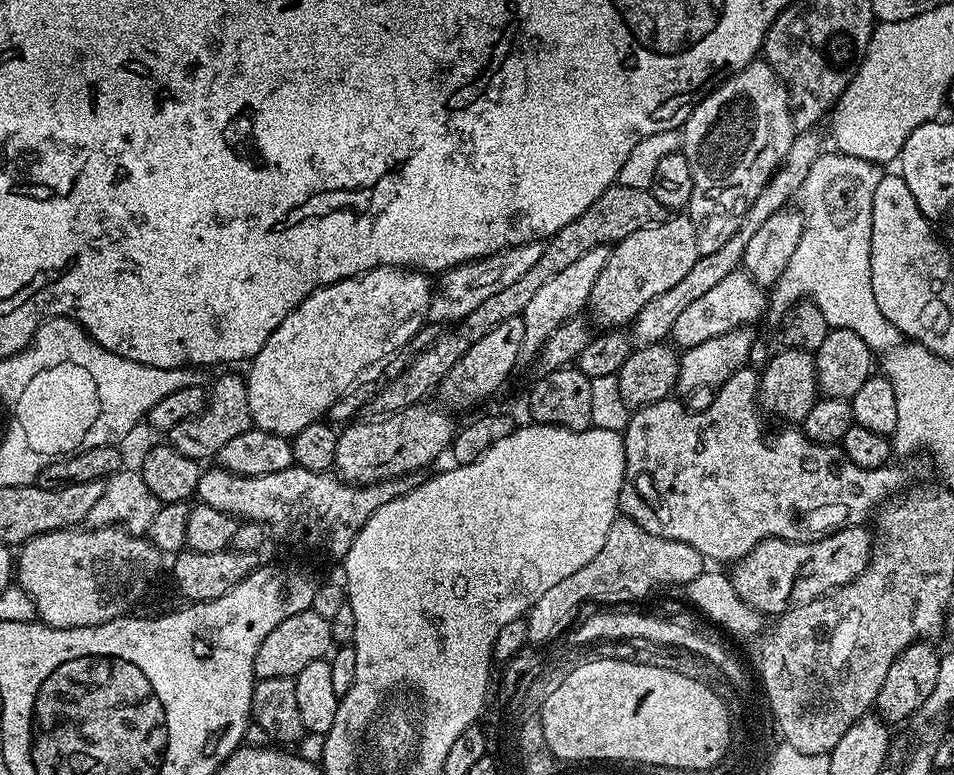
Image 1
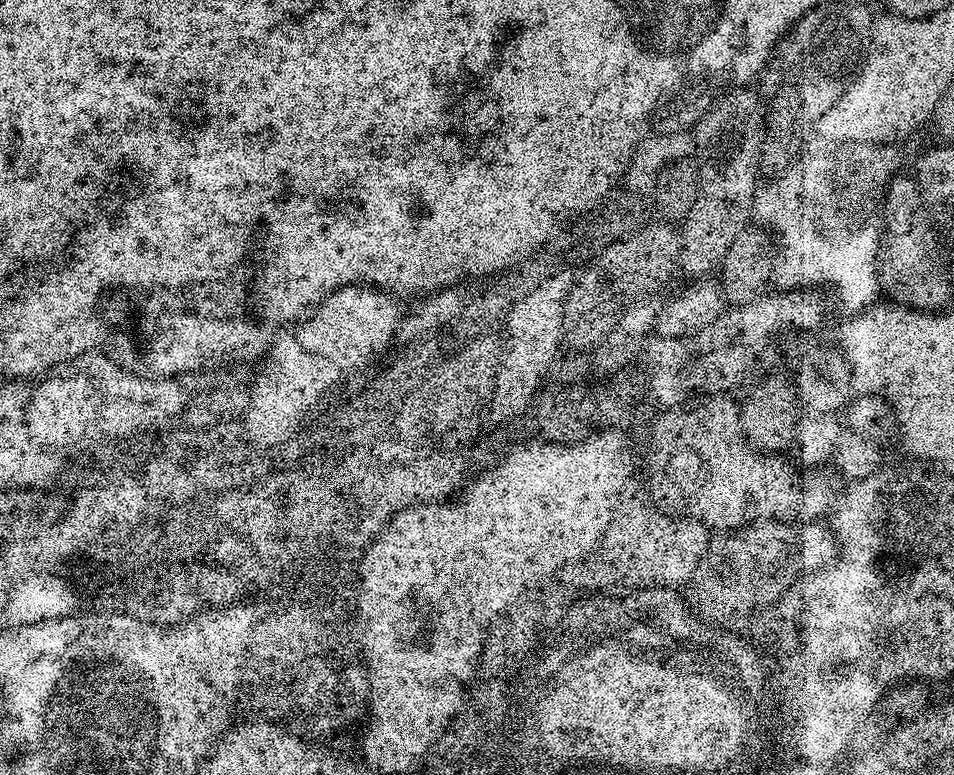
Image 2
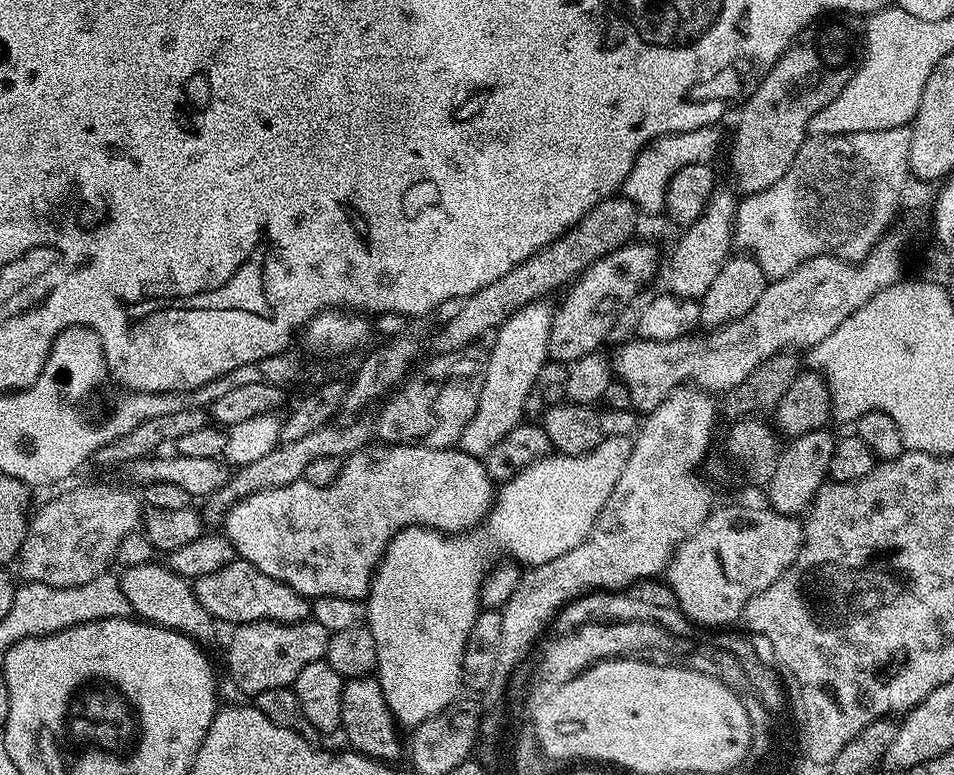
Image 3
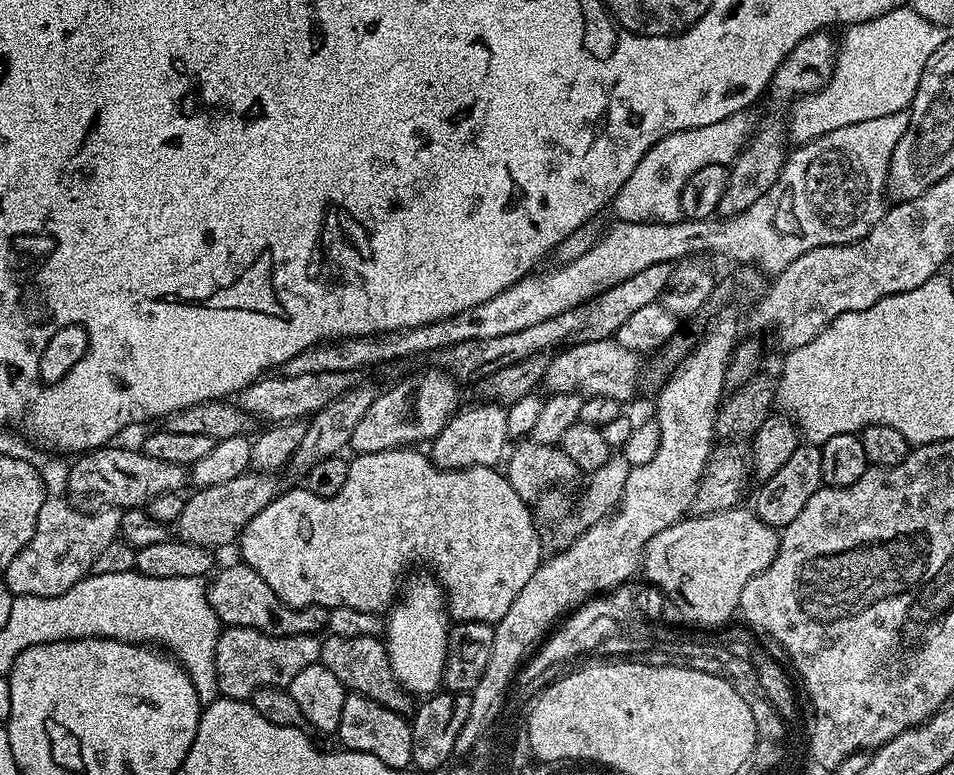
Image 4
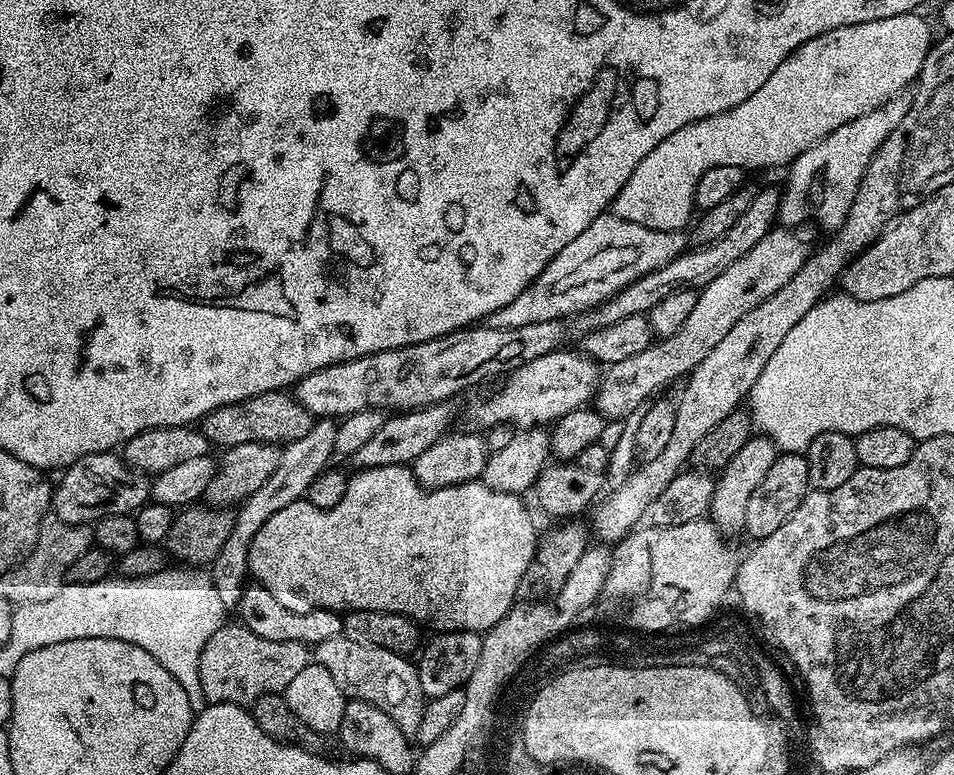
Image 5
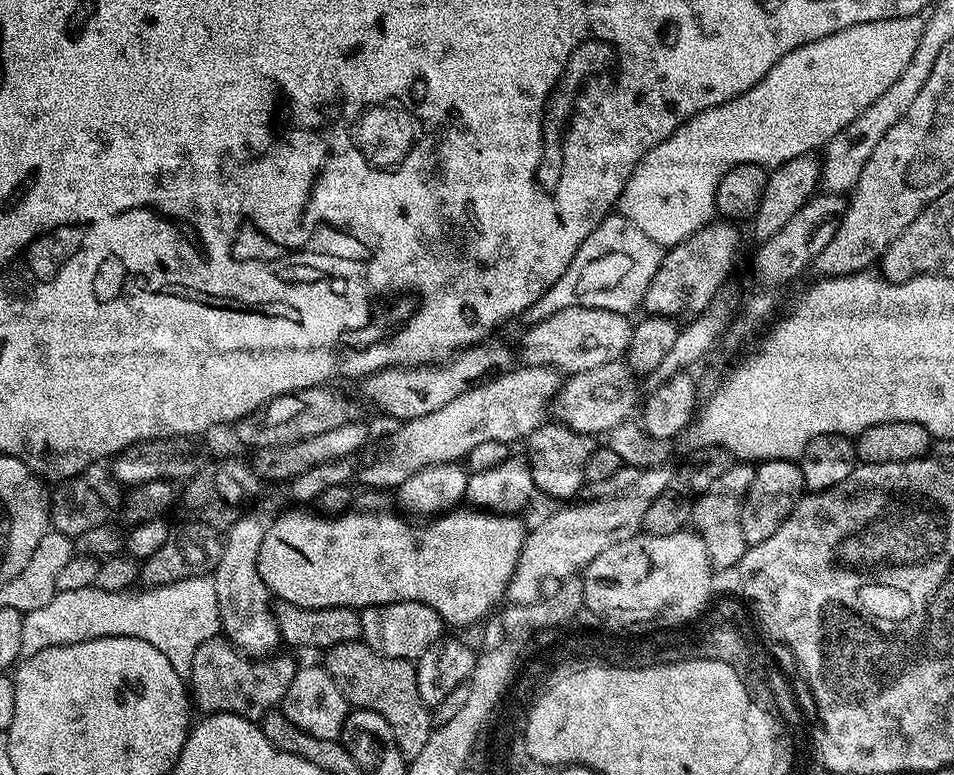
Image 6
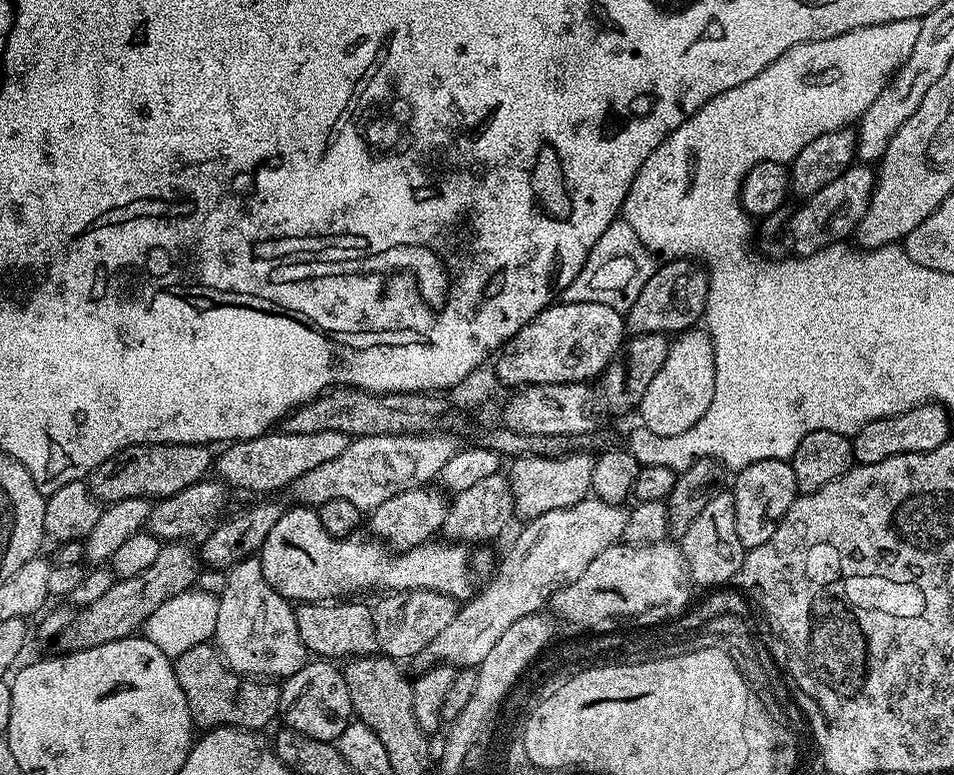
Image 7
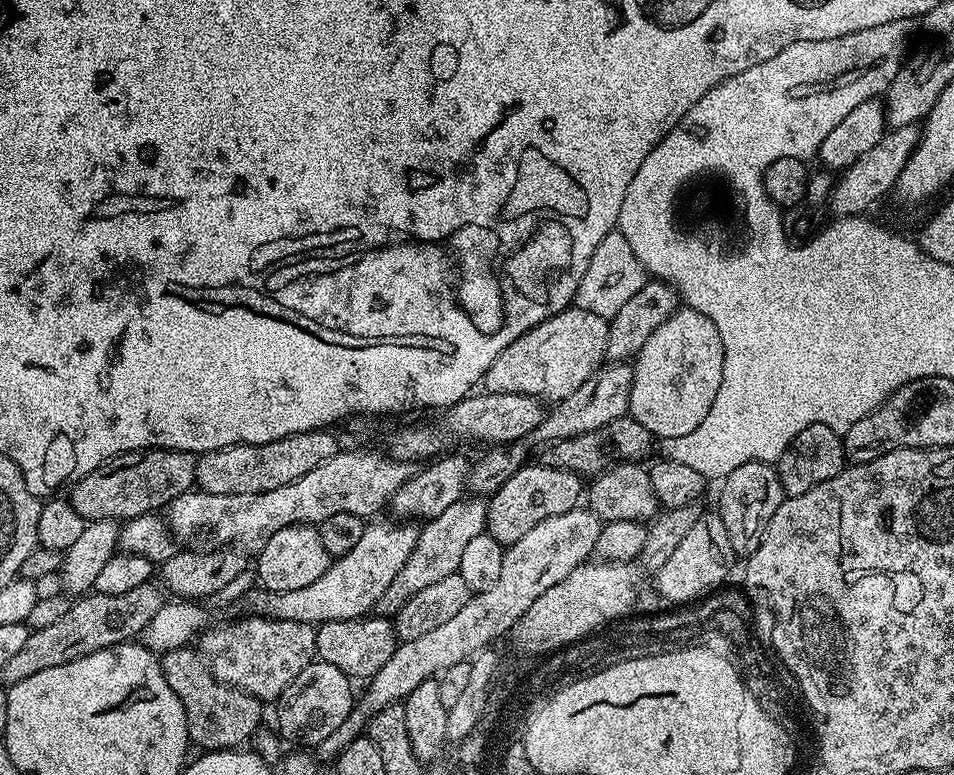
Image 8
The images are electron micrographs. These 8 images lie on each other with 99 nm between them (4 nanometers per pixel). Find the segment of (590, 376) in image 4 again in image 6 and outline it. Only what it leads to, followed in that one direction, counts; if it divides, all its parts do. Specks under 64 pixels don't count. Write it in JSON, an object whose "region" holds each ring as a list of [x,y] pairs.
{"region":[[[516,366],[511,372],[502,374],[474,390],[466,390],[466,394],[446,402],[442,410],[434,410],[434,414],[422,414],[422,418],[403,421],[396,432],[396,441],[385,450],[381,456],[376,456],[368,465],[361,467],[358,480],[368,488],[389,488],[395,490],[400,487],[410,474],[418,474],[426,466],[435,464],[455,464],[468,457],[474,446],[482,442],[500,442],[515,445],[515,440],[523,441],[533,430],[549,419],[552,400],[562,386],[561,373],[555,368],[542,366]]]}

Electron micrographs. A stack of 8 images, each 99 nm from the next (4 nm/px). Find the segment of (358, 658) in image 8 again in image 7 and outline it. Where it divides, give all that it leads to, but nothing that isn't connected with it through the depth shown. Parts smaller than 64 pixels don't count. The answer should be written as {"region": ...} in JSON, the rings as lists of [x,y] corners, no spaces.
{"region":[[[304,602],[295,609],[298,634],[313,657],[347,662],[353,657],[371,656],[379,649],[371,607],[352,603],[356,602]]]}

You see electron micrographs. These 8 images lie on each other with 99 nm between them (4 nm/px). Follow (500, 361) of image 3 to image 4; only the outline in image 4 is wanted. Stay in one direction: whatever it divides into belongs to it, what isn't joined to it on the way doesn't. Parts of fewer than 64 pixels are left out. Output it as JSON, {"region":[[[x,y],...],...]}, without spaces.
{"region":[[[479,402],[473,408],[461,407],[456,415],[448,420],[446,426],[430,442],[430,458],[439,468],[446,470],[462,470],[474,466],[496,468],[505,459],[509,447],[506,430],[507,407],[491,402]]]}

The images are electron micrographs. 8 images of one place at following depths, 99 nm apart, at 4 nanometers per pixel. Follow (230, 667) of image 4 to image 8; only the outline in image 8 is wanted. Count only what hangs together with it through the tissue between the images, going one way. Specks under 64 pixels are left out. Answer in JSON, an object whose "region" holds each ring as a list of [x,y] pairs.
{"region":[[[195,647],[175,648],[163,653],[160,665],[162,674],[166,674],[166,682],[170,682],[170,690],[178,694],[178,702],[182,702],[182,710],[186,710],[186,726],[191,743],[209,752],[220,752],[223,748],[247,745],[244,743],[247,740],[249,743],[261,731],[265,705],[258,698],[219,680]]]}

